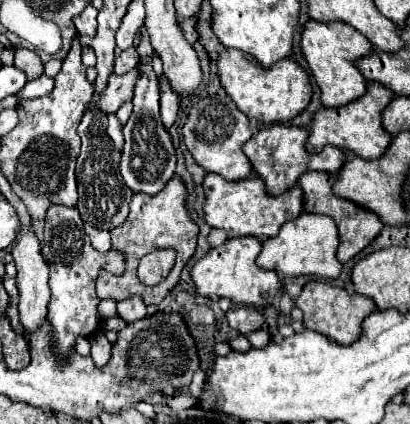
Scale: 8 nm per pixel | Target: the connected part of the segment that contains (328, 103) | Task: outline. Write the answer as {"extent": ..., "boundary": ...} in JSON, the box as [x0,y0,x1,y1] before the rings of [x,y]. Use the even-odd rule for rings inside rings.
{"extent":[301,19,371,107],"boundary":[[[309,19],[303,25],[301,49],[309,63],[313,79],[321,91],[321,103],[325,107],[339,107],[339,105],[351,103],[351,101],[359,99],[361,95],[365,95],[367,81],[357,71],[353,61],[363,55],[369,55],[371,43],[367,43],[367,39],[363,39],[363,35],[359,35],[359,31],[355,31],[351,25],[341,23],[341,21],[323,23],[323,21]]]}

